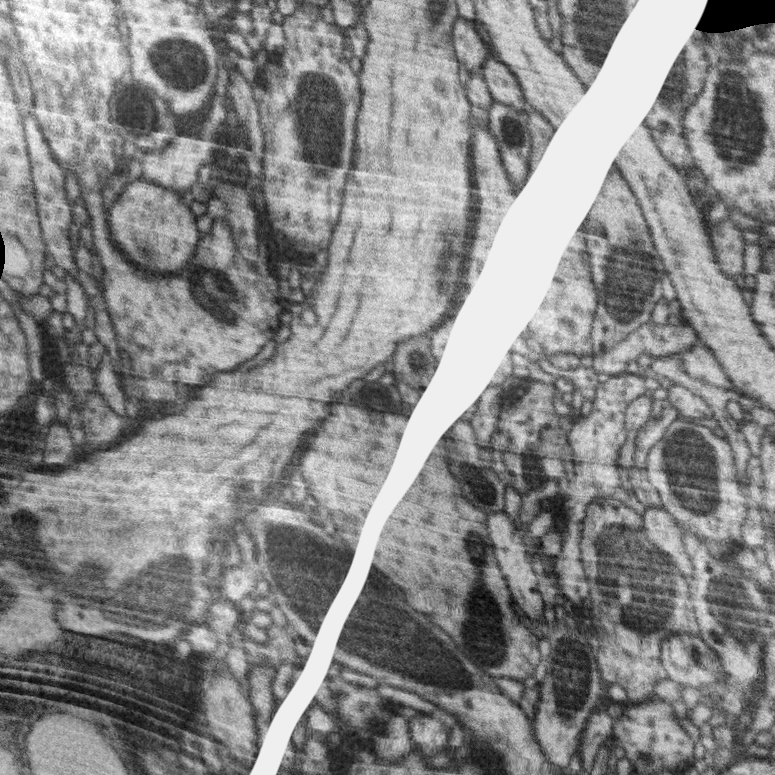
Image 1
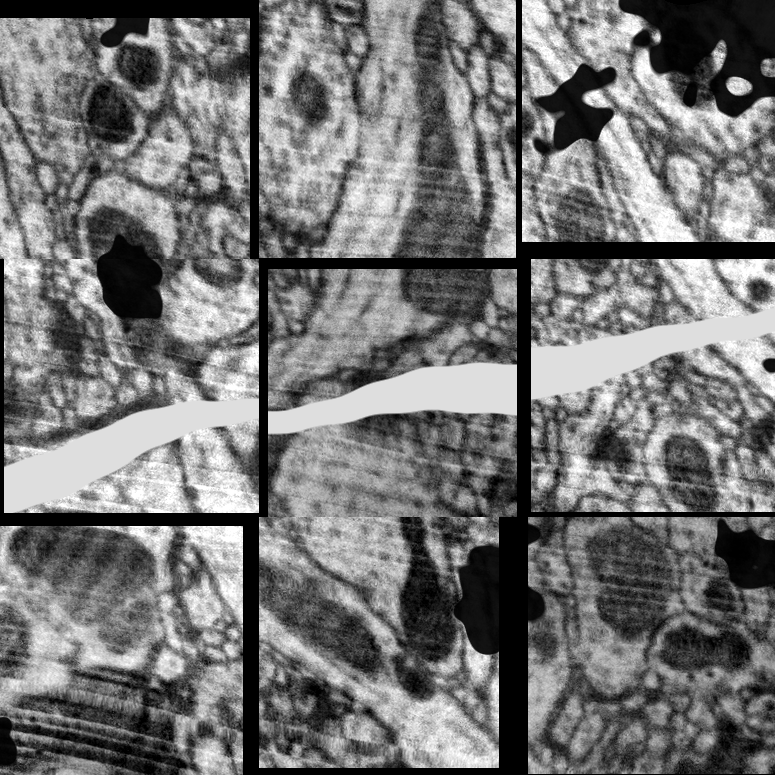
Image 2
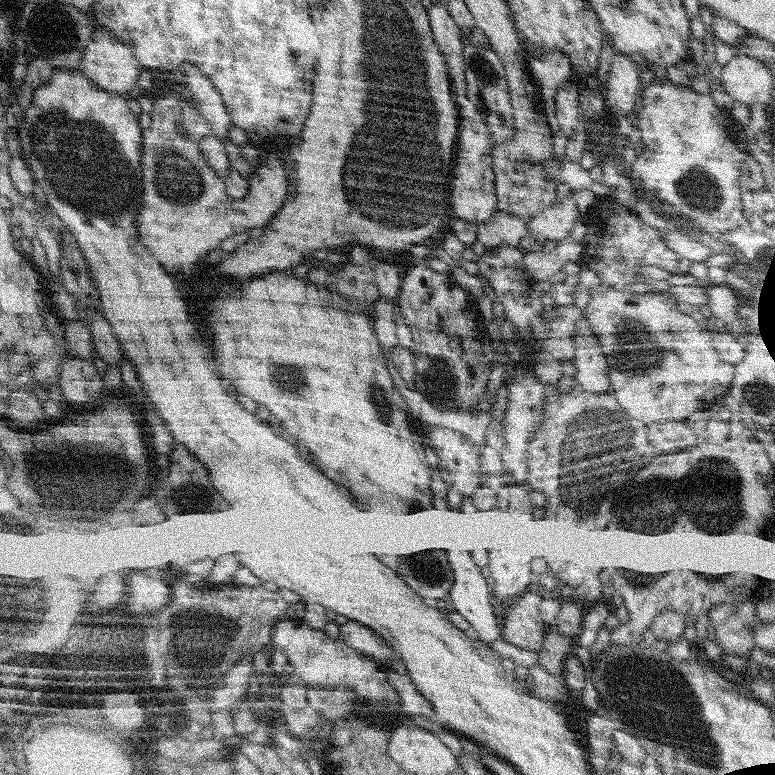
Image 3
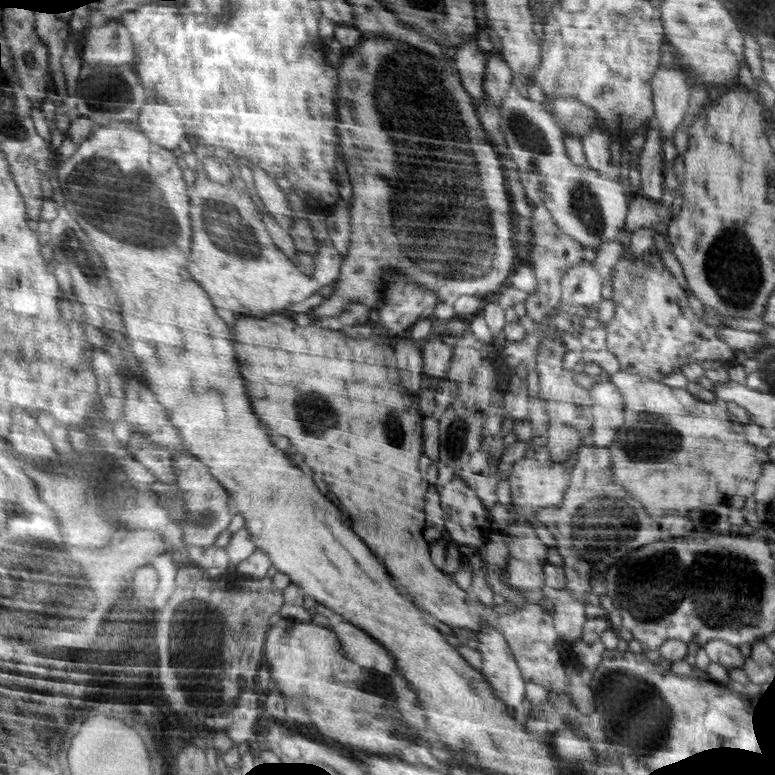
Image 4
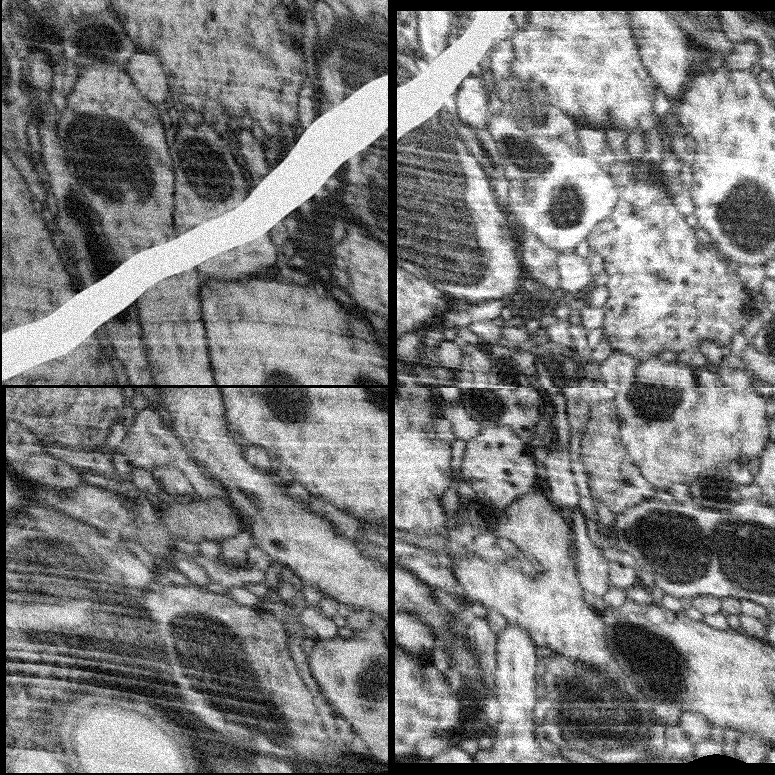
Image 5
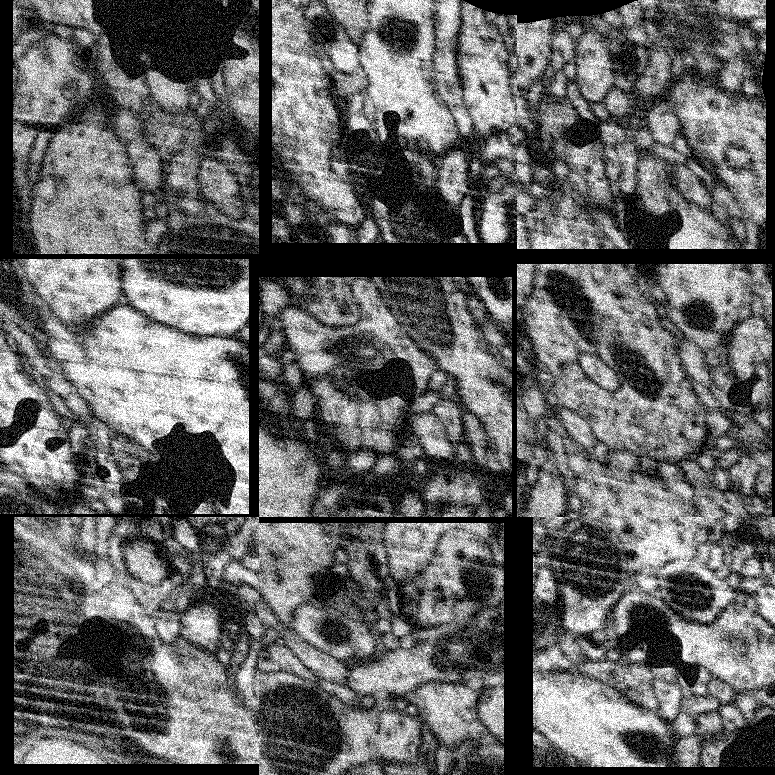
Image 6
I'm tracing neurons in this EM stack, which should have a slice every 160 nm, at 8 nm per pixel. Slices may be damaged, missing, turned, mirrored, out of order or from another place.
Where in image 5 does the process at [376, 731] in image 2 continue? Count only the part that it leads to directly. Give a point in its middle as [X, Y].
[410, 631]

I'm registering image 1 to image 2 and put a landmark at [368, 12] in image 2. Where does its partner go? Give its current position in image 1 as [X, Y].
[376, 18]

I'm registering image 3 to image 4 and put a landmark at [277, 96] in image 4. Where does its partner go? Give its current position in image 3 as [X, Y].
[251, 46]

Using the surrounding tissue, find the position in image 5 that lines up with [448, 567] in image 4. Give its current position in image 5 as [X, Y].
[475, 521]

